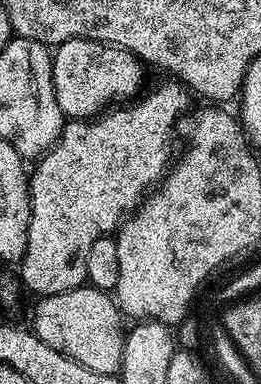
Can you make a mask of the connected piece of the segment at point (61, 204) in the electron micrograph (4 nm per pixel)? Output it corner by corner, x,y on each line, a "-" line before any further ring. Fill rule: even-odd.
175,80
167,81
171,82
163,82
156,90
148,89
142,96
116,105
96,117
68,121
55,145
49,147
43,157
34,163
35,170
33,166
29,174
29,244
17,270
20,280
35,296
57,296
84,285
87,282
85,256
89,256
89,248
93,248
93,244
104,236
114,235
128,215
138,210
148,195
166,178
173,162
171,141
176,141
179,119
188,113
192,105
190,102
193,101
186,86

